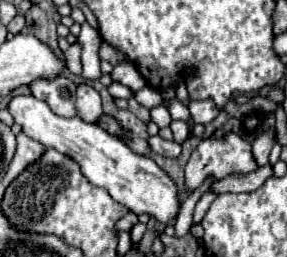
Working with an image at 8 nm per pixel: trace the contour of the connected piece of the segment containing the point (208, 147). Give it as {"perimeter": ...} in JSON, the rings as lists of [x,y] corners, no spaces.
{"perimeter":[[[229,133],[225,139],[203,139],[191,153],[185,169],[185,189],[195,191],[207,175],[223,179],[231,173],[249,173],[255,171],[257,163],[251,153],[251,145]]]}

